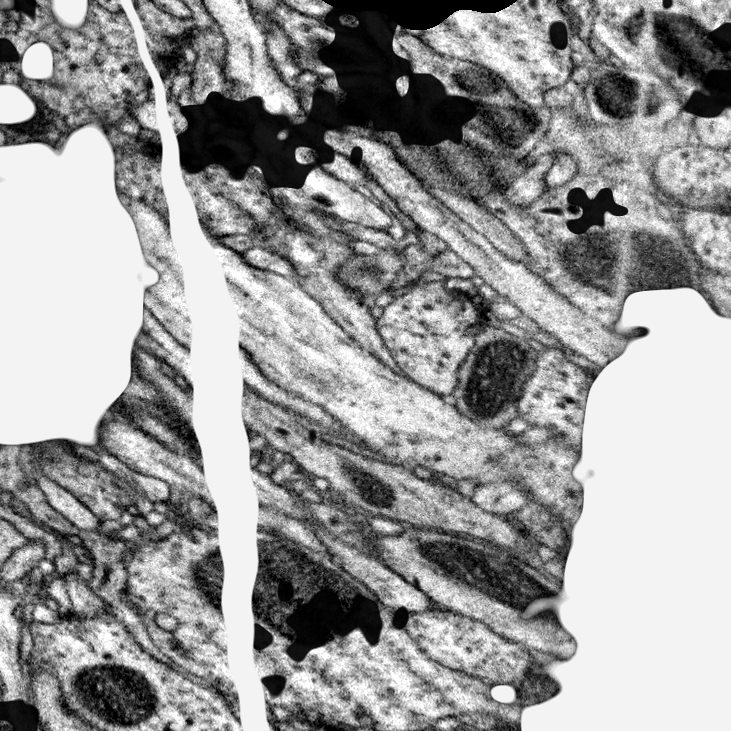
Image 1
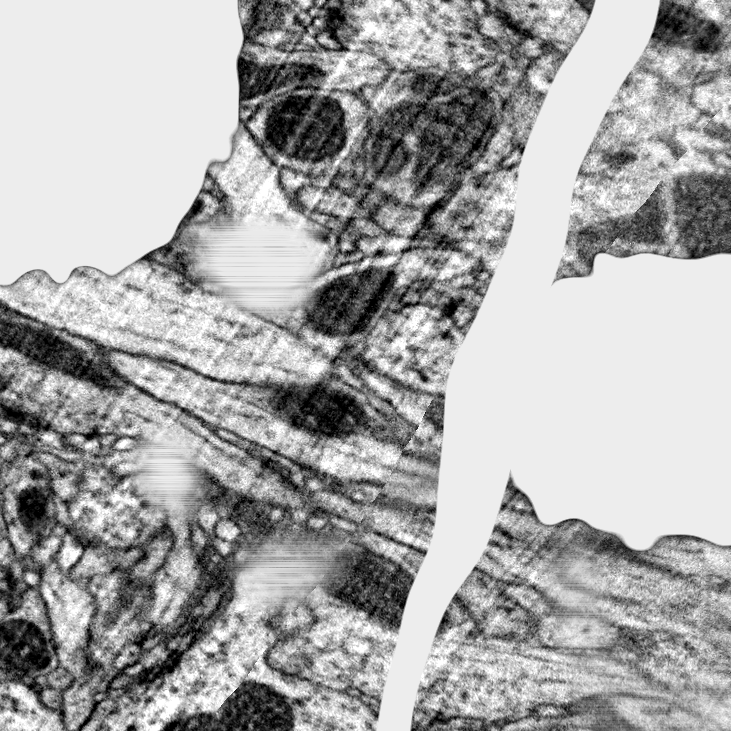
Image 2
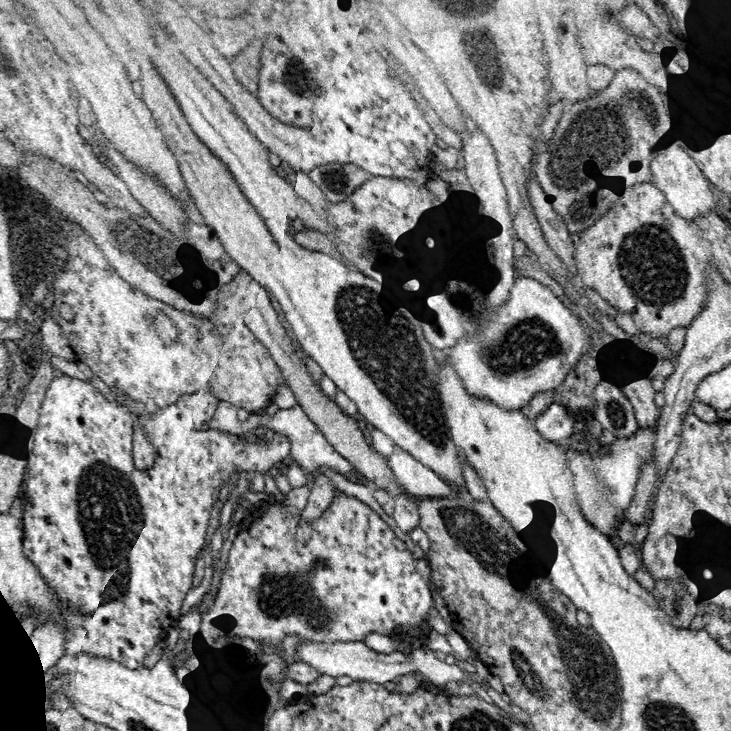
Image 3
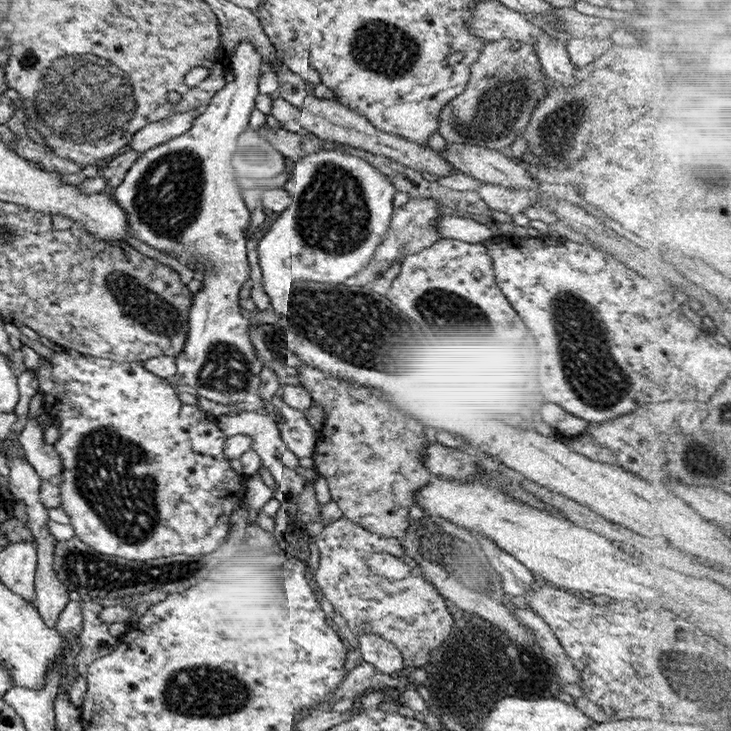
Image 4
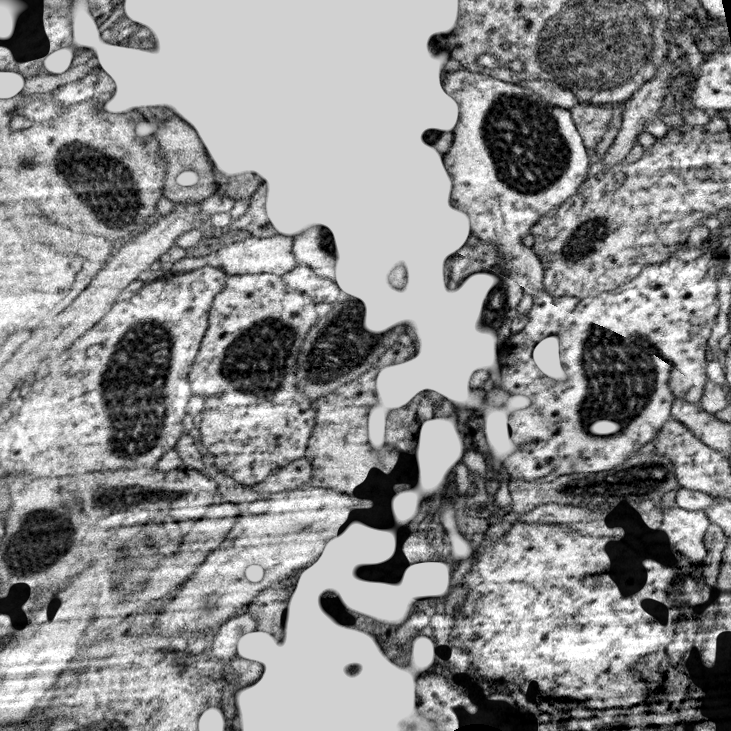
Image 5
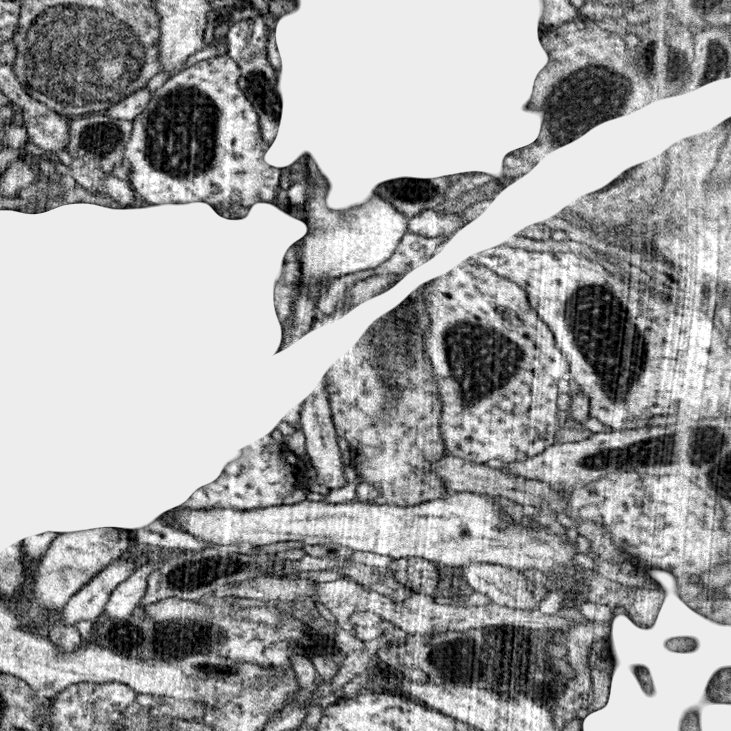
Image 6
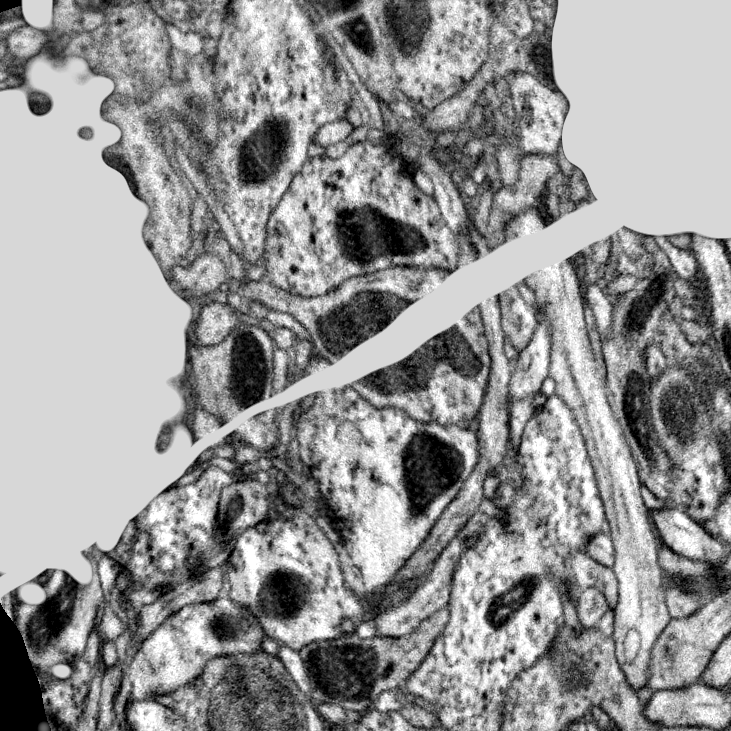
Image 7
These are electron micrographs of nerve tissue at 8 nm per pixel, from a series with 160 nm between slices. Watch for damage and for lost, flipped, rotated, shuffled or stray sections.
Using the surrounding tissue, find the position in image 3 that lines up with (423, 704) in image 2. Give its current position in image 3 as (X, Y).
(86, 359)

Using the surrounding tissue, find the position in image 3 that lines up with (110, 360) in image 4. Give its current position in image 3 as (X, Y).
(441, 583)

